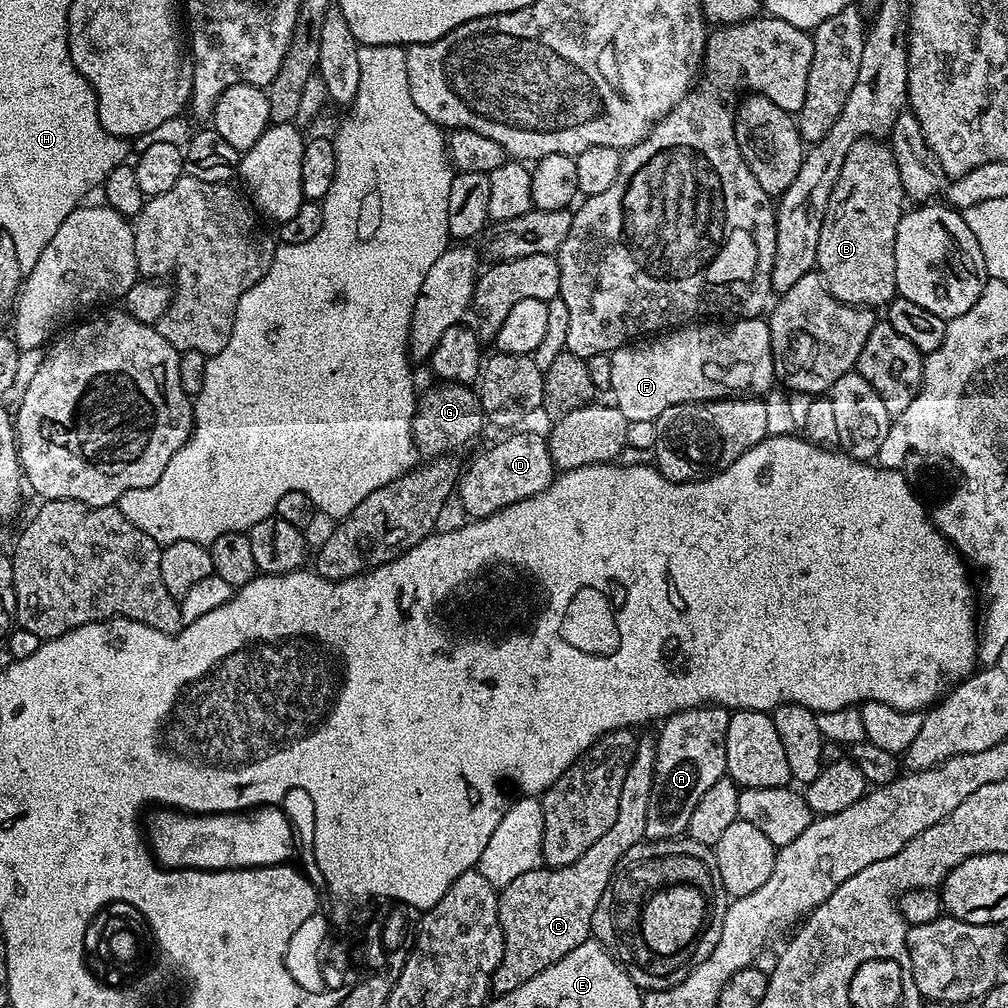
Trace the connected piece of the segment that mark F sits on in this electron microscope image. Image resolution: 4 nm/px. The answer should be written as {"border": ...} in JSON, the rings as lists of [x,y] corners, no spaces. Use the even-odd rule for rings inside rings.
{"border":[[[764,318],[688,322],[655,338],[629,342],[611,353],[611,358],[611,399],[633,425],[654,422],[662,410],[670,410],[675,404],[736,398],[741,394],[763,397],[773,387],[776,374],[770,330]]]}

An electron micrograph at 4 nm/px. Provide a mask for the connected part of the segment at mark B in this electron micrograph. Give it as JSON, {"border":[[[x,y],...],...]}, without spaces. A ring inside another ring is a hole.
{"border":[[[880,138],[859,140],[854,146],[850,146],[846,162],[838,174],[838,182],[834,182],[826,214],[822,218],[816,255],[816,268],[824,277],[825,286],[830,290],[830,294],[834,294],[834,298],[838,298],[843,304],[887,306],[897,295],[894,242],[902,209],[905,207],[903,204],[906,204],[904,187],[891,147]]]}

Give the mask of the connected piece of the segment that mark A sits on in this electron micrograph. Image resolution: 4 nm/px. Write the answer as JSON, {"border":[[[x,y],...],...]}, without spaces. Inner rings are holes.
{"border":[[[703,704],[701,708],[687,708],[675,712],[659,725],[660,736],[656,741],[656,769],[654,770],[654,790],[650,790],[650,811],[646,814],[646,837],[649,841],[680,838],[687,833],[690,814],[698,806],[698,798],[714,786],[727,773],[726,766],[726,726],[730,712],[727,708]]]}

